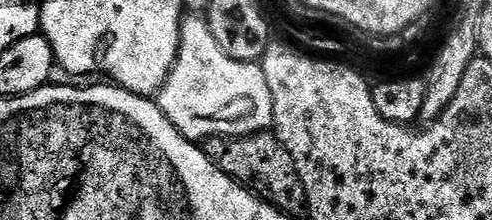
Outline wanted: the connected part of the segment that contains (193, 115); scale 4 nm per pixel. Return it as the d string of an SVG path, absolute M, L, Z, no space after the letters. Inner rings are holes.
M184 16L181 23L181 39L179 54L167 82L157 94L159 109L171 121L171 126L190 141L206 142L213 137L252 137L255 133L266 133L273 126L273 97L269 95L269 85L265 83L265 71L262 64L253 61L238 61L225 51L221 51L221 43L213 39L213 31L209 27L206 16Z

